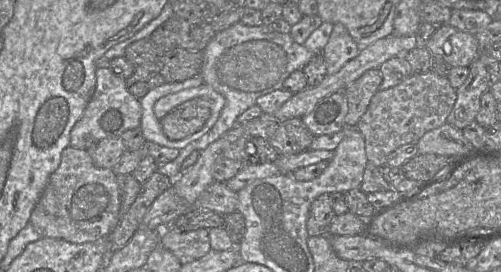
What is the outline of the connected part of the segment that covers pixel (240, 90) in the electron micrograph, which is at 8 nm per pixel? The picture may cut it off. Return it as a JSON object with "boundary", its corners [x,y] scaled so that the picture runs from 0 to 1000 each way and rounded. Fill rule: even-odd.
{"boundary":[[[473,81],[433,121],[405,184],[399,276],[407,309],[417,313],[449,360],[449,386],[435,441],[411,493],[359,551],[357,570],[345,592],[317,610],[313,632],[333,651],[355,640],[365,592],[385,555],[407,551],[465,471],[473,430],[511,382],[515,357],[565,327],[565,305],[577,276],[589,257],[603,257],[627,202],[607,165],[591,158],[579,121],[545,114],[527,88],[491,96]]]}

